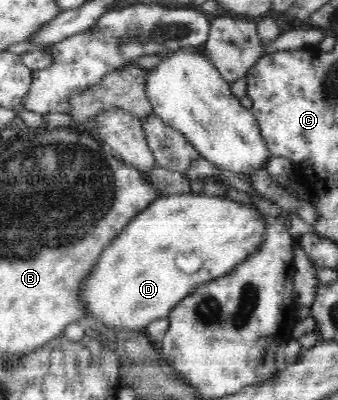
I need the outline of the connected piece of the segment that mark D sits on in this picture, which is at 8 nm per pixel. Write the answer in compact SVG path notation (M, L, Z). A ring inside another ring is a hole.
M200 193L162 196L162 201L158 201L158 205L150 204L145 211L142 211L142 217L138 217L138 221L134 221L134 225L130 225L130 229L126 229L126 233L120 233L120 235L114 237L114 249L110 249L110 253L106 253L106 257L102 257L102 269L98 269L98 273L94 273L94 281L90 281L90 301L94 301L94 309L90 309L90 313L87 313L86 305L86 317L92 315L102 321L105 326L113 329L128 328L143 331L144 327L151 321L168 317L175 305L188 297L192 291L205 285L206 281L218 280L237 269L238 265L244 263L256 249L262 248L264 241L265 218L254 205L248 206L230 200L226 196L211 196Z

